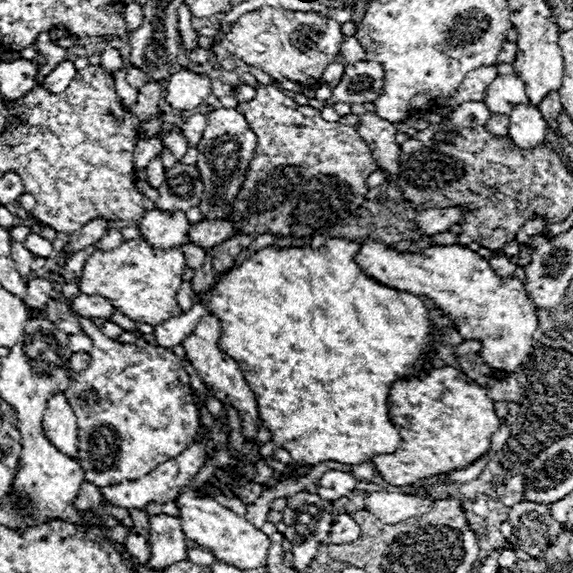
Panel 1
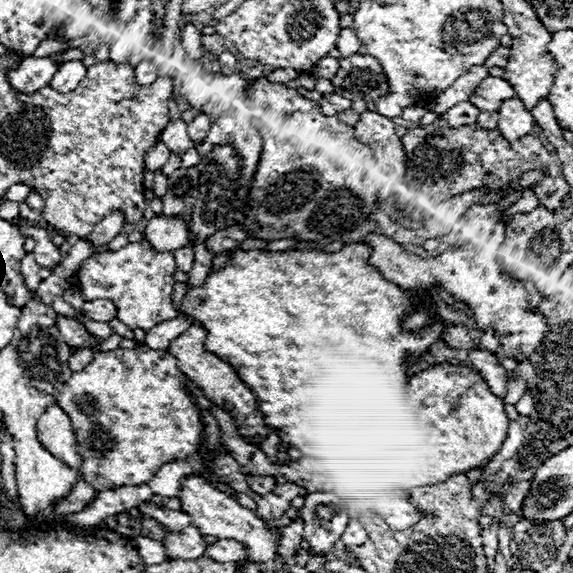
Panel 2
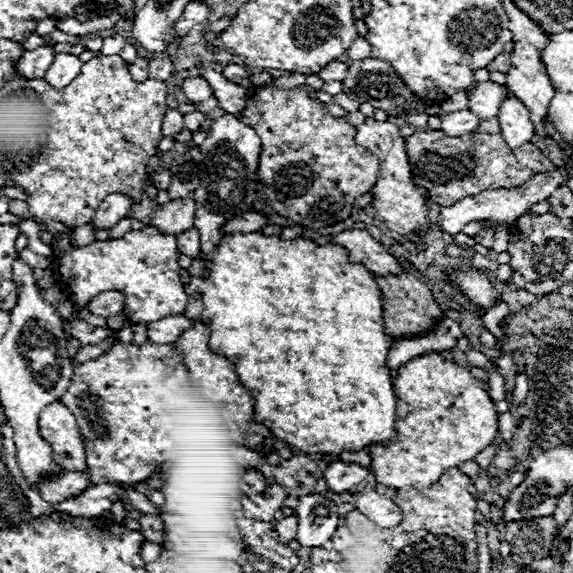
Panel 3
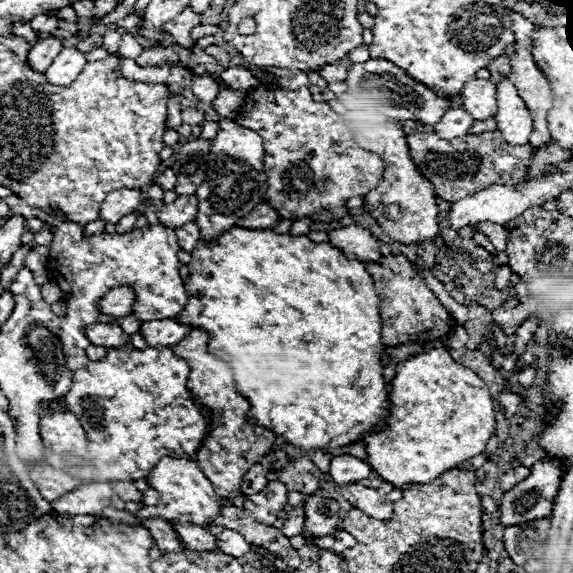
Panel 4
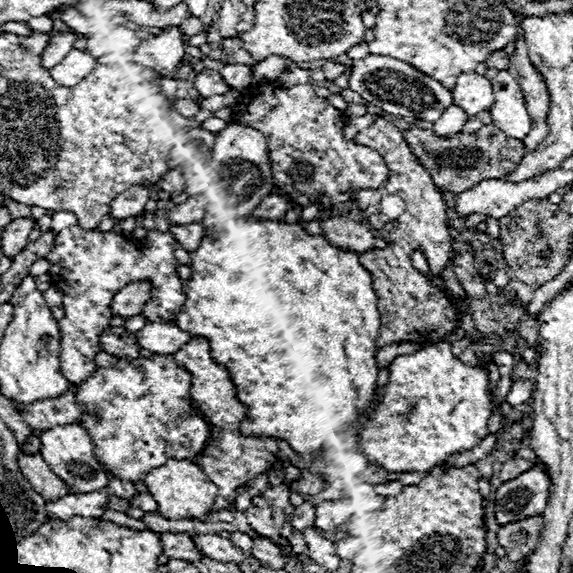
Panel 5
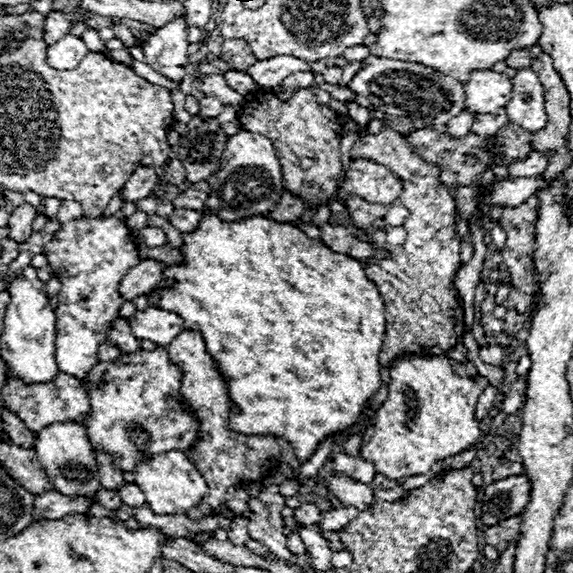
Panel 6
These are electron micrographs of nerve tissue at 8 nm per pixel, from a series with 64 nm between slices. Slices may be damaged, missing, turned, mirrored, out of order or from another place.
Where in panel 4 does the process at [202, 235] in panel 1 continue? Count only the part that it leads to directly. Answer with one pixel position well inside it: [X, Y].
[265, 217]

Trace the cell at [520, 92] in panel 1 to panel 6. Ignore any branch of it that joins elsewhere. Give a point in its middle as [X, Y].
[489, 93]

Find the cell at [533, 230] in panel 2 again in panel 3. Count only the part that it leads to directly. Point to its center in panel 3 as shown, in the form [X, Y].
[549, 251]

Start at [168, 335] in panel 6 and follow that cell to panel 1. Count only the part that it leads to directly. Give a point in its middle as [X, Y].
[171, 332]

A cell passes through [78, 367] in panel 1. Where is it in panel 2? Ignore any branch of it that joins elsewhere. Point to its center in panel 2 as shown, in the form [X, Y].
[78, 362]

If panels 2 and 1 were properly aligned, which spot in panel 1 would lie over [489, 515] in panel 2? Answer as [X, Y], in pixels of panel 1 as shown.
[482, 502]

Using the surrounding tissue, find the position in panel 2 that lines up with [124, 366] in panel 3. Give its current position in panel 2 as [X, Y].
[123, 371]

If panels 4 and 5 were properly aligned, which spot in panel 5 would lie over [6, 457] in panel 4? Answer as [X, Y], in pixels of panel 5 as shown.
[8, 462]

